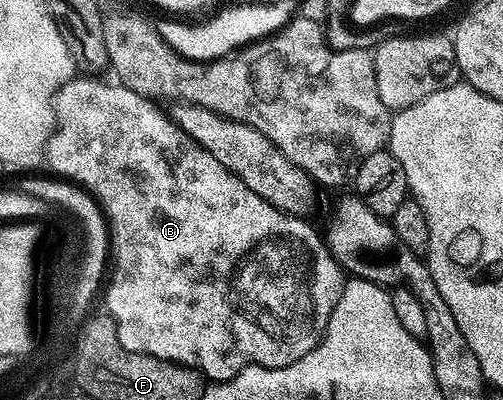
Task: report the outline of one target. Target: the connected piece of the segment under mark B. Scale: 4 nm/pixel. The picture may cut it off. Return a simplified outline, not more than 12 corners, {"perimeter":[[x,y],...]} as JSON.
{"perimeter":[[75,76],[45,165],[101,207],[120,344],[318,347],[344,271],[157,101]]}

